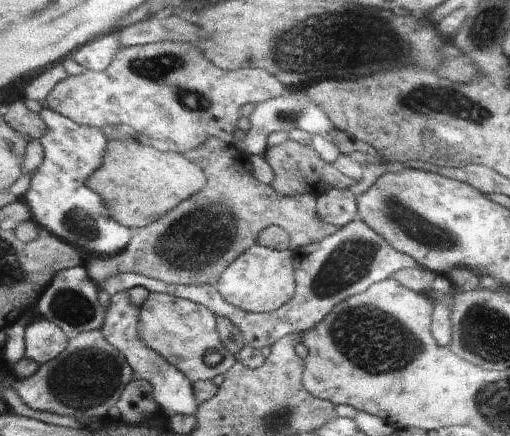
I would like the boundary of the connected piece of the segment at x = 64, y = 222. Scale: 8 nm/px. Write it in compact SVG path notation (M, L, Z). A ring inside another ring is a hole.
M45 107L40 113L46 133L39 139L44 152L40 168L31 175L30 188L22 196L32 220L58 240L76 246L89 258L120 254L130 242L133 231L112 220L103 202L86 186L86 180L102 164L106 138L100 129L80 126Z

